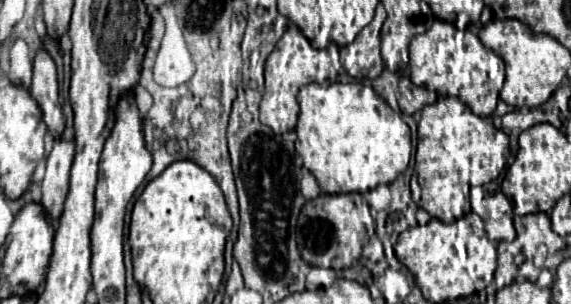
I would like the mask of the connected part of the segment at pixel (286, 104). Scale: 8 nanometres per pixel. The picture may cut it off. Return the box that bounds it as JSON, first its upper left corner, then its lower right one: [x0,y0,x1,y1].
[259,24,342,134]

